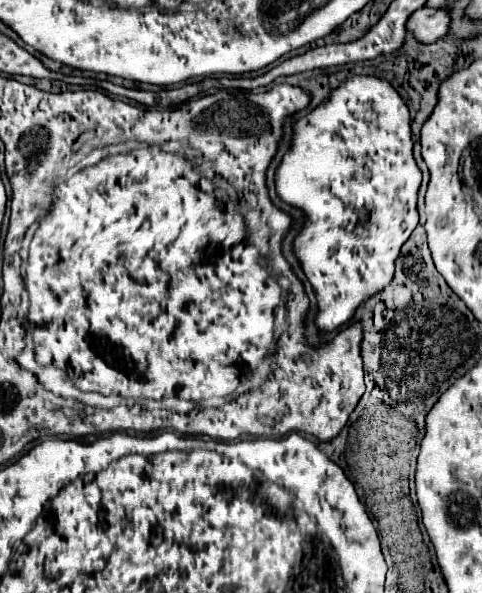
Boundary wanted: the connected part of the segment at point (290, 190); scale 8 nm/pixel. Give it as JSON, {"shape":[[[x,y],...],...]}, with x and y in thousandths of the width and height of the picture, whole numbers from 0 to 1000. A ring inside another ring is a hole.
{"shape":[[[728,128],[691,148],[683,165],[641,189],[641,196],[608,206],[604,250],[571,290],[571,320],[587,341],[629,354],[637,364],[629,388],[608,405],[608,425],[658,499],[654,550],[662,560],[674,563],[707,553],[737,533],[749,513],[807,482],[832,415],[869,378],[865,324],[876,300],[857,266],[849,182],[803,135],[782,128]],[[761,344],[782,344],[782,354],[766,354]]]}

